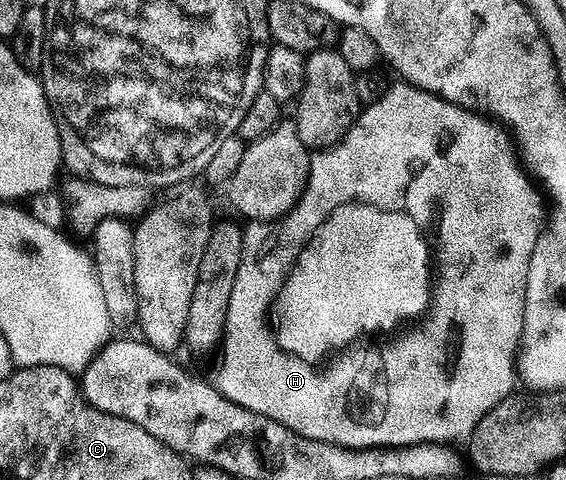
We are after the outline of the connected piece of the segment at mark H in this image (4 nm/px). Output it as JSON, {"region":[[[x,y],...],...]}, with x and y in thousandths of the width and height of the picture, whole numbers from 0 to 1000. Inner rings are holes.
{"region":[[[717,173],[686,175],[680,198],[666,215],[647,221],[627,246],[617,273],[602,292],[581,310],[567,310],[549,319],[549,363],[542,367],[542,388],[528,419],[507,446],[491,460],[447,460],[429,477],[429,529],[426,552],[419,556],[419,581],[412,581],[412,615],[405,615],[401,633],[401,671],[394,683],[390,738],[394,754],[387,760],[387,794],[383,808],[412,840],[419,840],[440,856],[454,856],[454,865],[468,865],[504,890],[511,898],[525,898],[525,906],[539,906],[539,915],[560,915],[567,923],[624,929],[627,933],[666,931],[671,927],[726,927],[730,921],[779,917],[786,923],[811,923],[830,913],[832,900],[850,881],[850,873],[866,852],[878,848],[885,831],[892,831],[913,802],[910,740],[917,713],[917,690],[924,679],[924,633],[928,631],[928,581],[935,565],[935,531],[956,483],[956,467],[963,456],[963,423],[952,415],[947,383],[920,350],[913,313],[890,263],[869,246],[830,225],[804,219],[770,194],[740,185],[735,177]]]}

